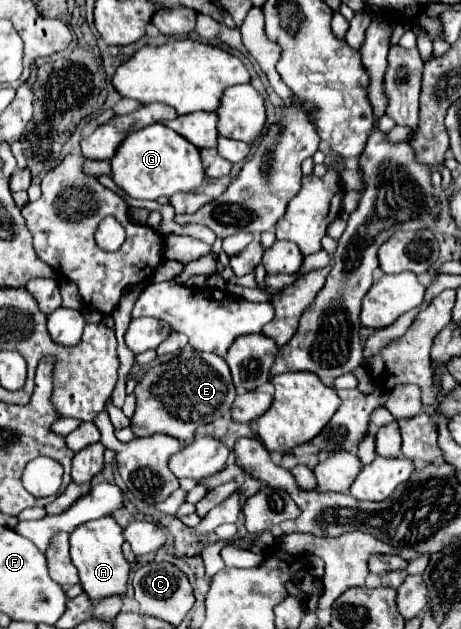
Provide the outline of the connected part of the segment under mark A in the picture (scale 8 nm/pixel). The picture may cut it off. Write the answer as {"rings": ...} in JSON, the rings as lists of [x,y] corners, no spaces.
{"rings":[[[104,516],[92,522],[80,524],[70,534],[70,558],[72,558],[72,564],[78,568],[80,584],[90,598],[98,600],[98,598],[126,592],[130,564],[122,556],[122,544],[124,544],[122,528],[116,524],[112,516]]]}

